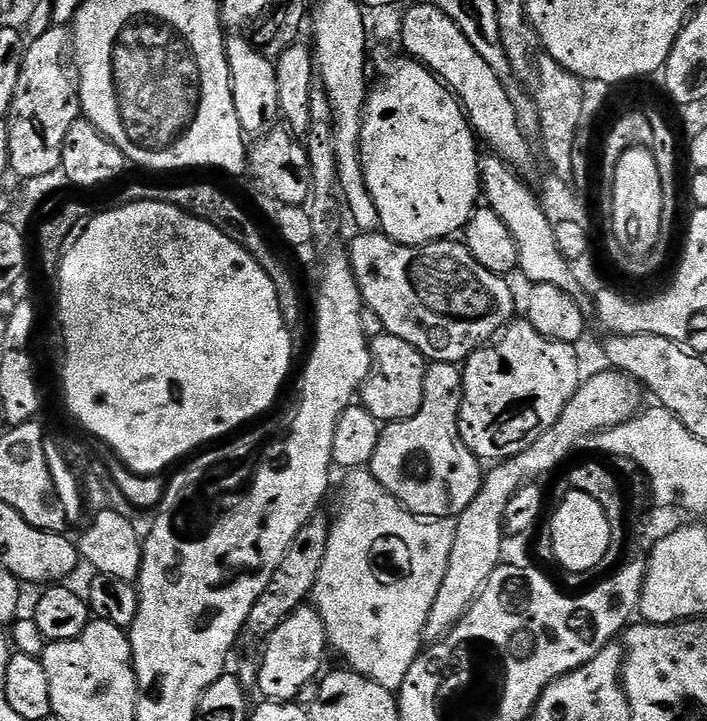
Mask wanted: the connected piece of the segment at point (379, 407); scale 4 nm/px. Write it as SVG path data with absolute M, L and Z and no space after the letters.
M373 336L370 347L372 372L362 389L363 408L381 422L414 418L414 414L422 410L429 361L414 346L410 346L410 342L402 342L402 338L397 336Z

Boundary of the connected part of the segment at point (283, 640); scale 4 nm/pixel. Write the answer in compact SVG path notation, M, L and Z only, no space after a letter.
M312 606L302 607L290 614L290 618L286 618L286 622L278 626L278 630L267 636L265 644L268 645L264 648L264 657L259 657L258 660L260 674L256 679L256 685L258 692L261 692L264 695L263 699L268 702L295 701L296 695L312 679L315 681L321 675L324 651L329 651L330 648L320 613Z

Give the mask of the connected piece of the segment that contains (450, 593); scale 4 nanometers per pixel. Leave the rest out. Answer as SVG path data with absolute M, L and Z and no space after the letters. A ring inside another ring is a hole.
M607 370L583 381L572 400L562 410L558 422L534 446L522 450L514 458L496 462L487 469L478 494L470 506L455 521L456 533L454 546L450 546L450 562L446 562L446 578L442 578L442 586L438 586L438 598L434 598L434 606L430 610L430 618L426 618L424 639L428 642L441 640L453 626L470 610L470 606L480 596L486 586L490 574L502 563L500 555L504 552L504 515L510 498L526 482L535 481L536 476L544 476L552 472L572 452L572 447L580 439L591 438L605 428L613 428L625 424L637 415L640 404L640 392L635 380L623 372ZM637 407L637 408L636 408Z

